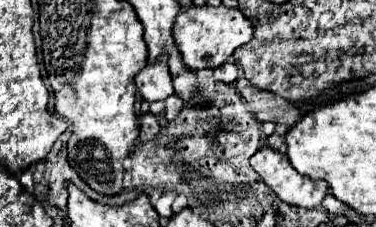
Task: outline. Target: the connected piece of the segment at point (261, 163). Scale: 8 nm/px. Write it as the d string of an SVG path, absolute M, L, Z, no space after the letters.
M262 146L250 164L282 202L298 208L318 208L330 190L324 180L310 180L292 170L288 158L268 146Z

